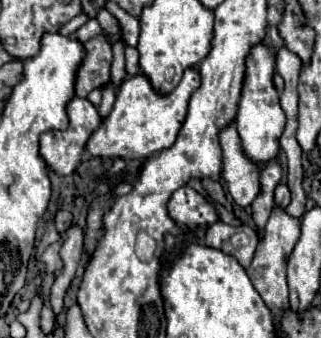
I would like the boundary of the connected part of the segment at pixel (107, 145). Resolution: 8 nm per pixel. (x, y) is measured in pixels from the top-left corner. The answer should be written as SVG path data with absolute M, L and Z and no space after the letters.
M187 69L181 83L169 95L157 95L145 75L129 77L121 83L117 91L115 105L111 113L103 119L101 127L91 135L85 149L99 159L145 159L157 151L169 149L187 115L187 103L191 93L199 87L197 69Z

